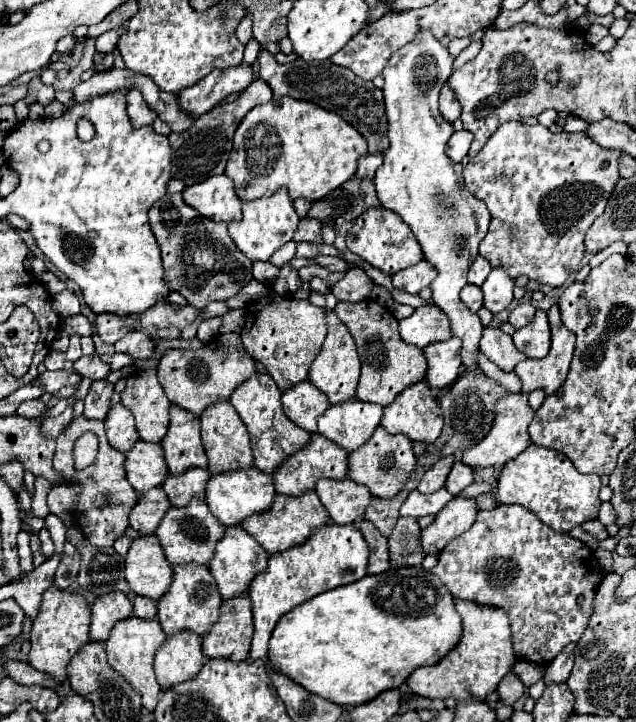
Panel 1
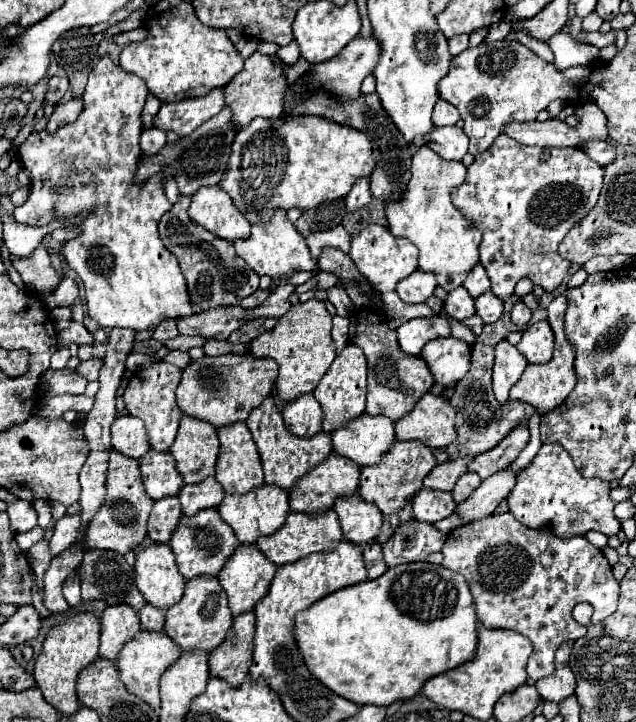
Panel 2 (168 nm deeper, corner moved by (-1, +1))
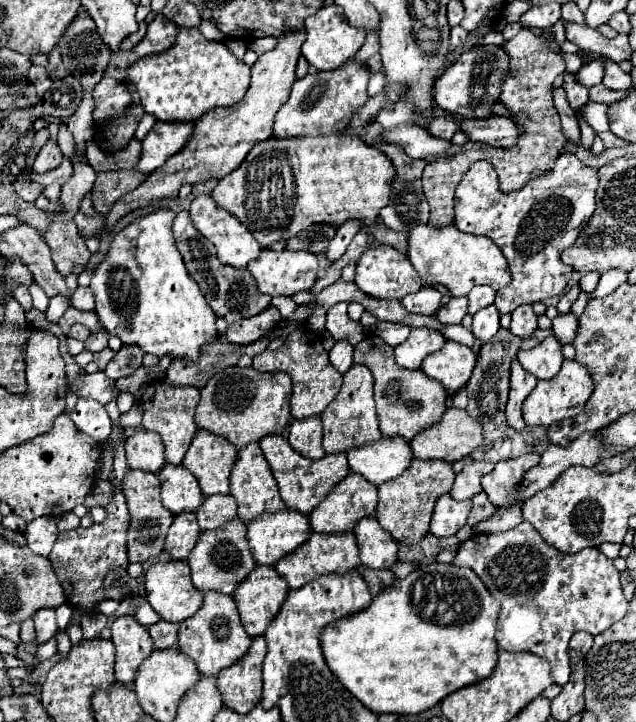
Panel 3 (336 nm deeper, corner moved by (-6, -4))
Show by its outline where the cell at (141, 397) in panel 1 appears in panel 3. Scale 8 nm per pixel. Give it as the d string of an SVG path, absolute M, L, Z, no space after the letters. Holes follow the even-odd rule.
M154 381L146 387L142 395L142 427L148 431L156 431L162 437L164 449L166 449L166 461L172 465L180 465L184 459L184 453L188 451L188 445L196 433L196 423L194 423L194 407L200 399L200 391L196 387L182 387L182 385L168 385L166 381Z

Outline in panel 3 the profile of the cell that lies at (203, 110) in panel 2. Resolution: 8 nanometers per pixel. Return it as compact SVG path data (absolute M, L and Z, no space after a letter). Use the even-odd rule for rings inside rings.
M156 121L152 131L142 141L142 157L138 169L152 173L176 155L192 137L194 123L186 121Z

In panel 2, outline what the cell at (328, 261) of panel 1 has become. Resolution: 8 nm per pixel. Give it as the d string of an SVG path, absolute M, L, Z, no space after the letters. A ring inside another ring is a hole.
M275 210L275 216L267 226L253 226L247 240L235 242L235 250L247 262L247 266L259 276L269 276L271 280L287 278L299 270L311 272L315 268L305 238L301 238L301 234L295 230L295 226L287 220L285 214L285 210Z

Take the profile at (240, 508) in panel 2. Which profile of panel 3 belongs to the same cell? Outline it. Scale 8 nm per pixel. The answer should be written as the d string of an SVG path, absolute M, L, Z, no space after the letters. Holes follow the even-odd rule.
M292 509L262 513L246 521L246 529L246 539L258 565L272 565L280 557L292 553L310 533L308 515Z

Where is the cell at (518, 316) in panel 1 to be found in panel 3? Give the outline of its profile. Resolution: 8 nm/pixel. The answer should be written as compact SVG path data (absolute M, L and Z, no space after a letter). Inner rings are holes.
M520 305L514 309L510 331L520 339L526 339L536 331L536 313L530 305Z

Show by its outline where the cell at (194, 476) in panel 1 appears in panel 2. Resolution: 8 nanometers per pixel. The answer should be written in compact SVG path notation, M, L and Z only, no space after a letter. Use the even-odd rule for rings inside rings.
M211 476L207 480L203 480L201 484L193 484L193 486L183 486L179 492L179 500L183 506L183 514L191 516L203 508L217 508L223 502L223 486L219 486L219 482Z

